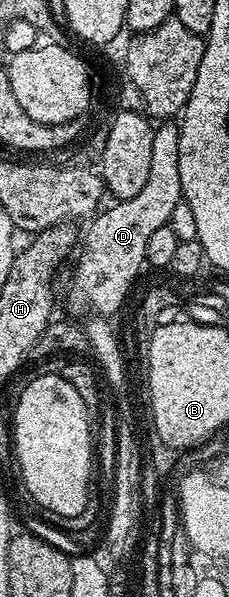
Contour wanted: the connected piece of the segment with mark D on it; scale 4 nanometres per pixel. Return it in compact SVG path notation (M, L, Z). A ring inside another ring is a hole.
M164 120L153 129L154 144L150 147L150 176L138 196L130 196L108 211L97 213L91 219L88 235L83 235L79 247L80 259L70 288L70 306L82 312L92 302L92 311L98 316L112 316L125 302L132 281L146 266L146 243L158 228L167 226L170 212L184 197L182 176L178 176L178 140L180 128L175 121Z

